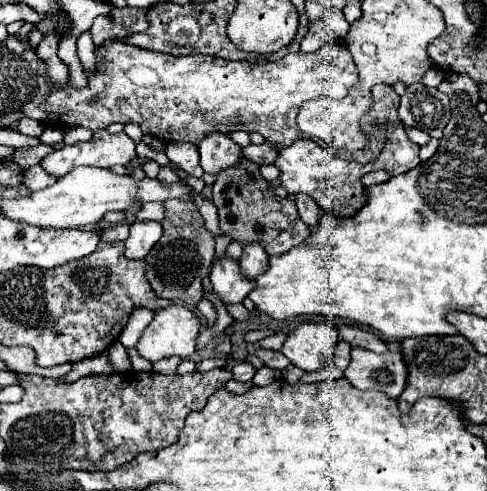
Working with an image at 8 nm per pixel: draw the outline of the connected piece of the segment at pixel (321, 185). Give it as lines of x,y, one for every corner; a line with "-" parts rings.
297,140
287,148
281,148
275,166
279,168
281,186
289,194
305,192
311,196
323,212
333,212
339,218
353,216
365,202
365,186
361,184
361,176
369,172
367,166
361,166
347,158
333,158
333,154
313,140

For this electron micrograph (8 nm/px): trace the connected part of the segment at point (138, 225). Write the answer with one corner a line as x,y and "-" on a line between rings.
145,220
145,222
133,222
131,224
131,234
125,242
125,256
129,260
143,260
149,250
157,244
157,240
161,238
163,230
159,222
153,220

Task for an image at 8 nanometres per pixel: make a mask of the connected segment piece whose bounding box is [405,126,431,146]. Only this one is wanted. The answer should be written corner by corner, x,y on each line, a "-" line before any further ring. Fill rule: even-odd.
405,126
405,134
407,134
407,138
413,142
413,144
427,144
431,138
425,134
425,132
421,132
419,128
409,128
409,126

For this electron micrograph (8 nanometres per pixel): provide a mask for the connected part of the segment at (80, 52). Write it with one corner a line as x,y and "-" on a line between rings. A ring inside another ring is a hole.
83,32
81,38
77,40
77,56
79,56
83,68
87,68
87,70
91,70
91,72
95,70
93,48
95,48
95,44
93,44
93,40
91,40
91,34
89,34
89,32

